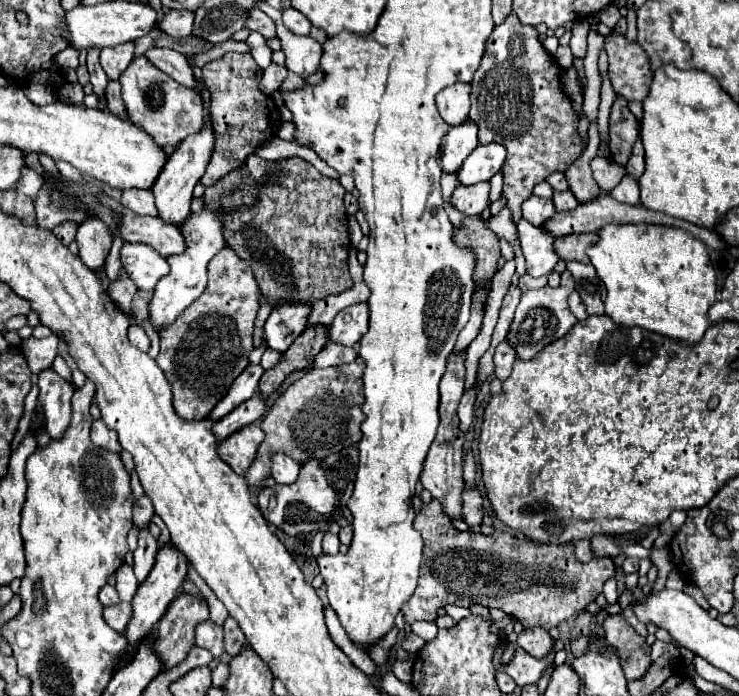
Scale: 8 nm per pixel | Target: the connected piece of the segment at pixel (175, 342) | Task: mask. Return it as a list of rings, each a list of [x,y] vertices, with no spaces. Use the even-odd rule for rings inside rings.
[[[231,247],[221,249],[209,261],[209,285],[205,293],[183,311],[183,317],[175,321],[175,325],[167,325],[161,337],[161,351],[157,355],[157,365],[163,369],[167,381],[173,387],[173,407],[181,419],[201,421],[209,415],[209,411],[225,397],[231,383],[243,373],[249,365],[249,353],[253,349],[253,321],[259,311],[259,289],[255,277],[251,273],[251,265],[247,265]]]

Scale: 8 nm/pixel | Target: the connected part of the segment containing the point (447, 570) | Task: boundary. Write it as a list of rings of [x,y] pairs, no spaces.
[[[435,499],[417,511],[413,525],[421,533],[425,547],[417,589],[401,609],[405,623],[409,625],[415,621],[435,621],[437,609],[449,603],[469,607],[479,597],[481,605],[505,611],[525,629],[553,629],[561,621],[583,613],[583,609],[603,591],[603,583],[615,577],[615,563],[611,557],[581,563],[577,561],[571,543],[541,545],[519,541],[515,543],[515,553],[511,553],[511,533],[495,531],[489,537],[473,531],[461,533],[451,527],[449,517]]]

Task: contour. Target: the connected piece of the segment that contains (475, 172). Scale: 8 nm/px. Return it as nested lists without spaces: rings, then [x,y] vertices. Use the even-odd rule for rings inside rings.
[[[497,143],[475,147],[475,151],[463,161],[461,169],[457,171],[459,185],[475,185],[481,181],[489,181],[501,169],[505,155],[505,147]]]

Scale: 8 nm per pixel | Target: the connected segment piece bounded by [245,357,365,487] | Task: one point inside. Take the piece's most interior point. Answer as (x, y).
(320, 413)

